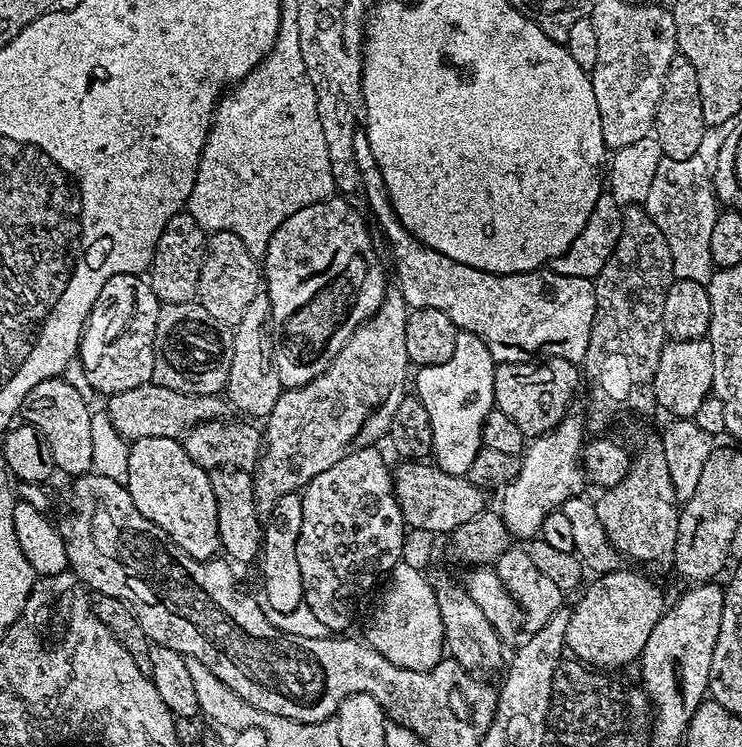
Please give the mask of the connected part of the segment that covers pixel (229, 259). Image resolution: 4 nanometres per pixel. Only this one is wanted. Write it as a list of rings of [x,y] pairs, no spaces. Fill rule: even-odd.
[[[214,232],[207,237],[204,245],[204,261],[198,274],[198,302],[206,310],[210,310],[218,322],[235,326],[238,318],[242,318],[246,306],[254,302],[254,298],[262,290],[262,268],[257,257],[246,250],[246,242],[233,232]]]

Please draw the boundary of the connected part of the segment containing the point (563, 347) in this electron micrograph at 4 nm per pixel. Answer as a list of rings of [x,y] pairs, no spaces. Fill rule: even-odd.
[[[363,130],[354,134],[354,159],[358,162],[358,170],[362,170],[360,192],[372,207],[372,214],[388,239],[396,280],[400,283],[398,290],[409,309],[442,310],[459,331],[482,338],[490,354],[502,364],[529,354],[583,361],[590,346],[590,330],[596,313],[596,285],[592,280],[570,278],[551,270],[487,272],[446,258],[446,254],[414,238],[396,217],[386,190],[386,178],[382,178],[382,170],[378,170],[378,158],[374,158],[370,138]]]

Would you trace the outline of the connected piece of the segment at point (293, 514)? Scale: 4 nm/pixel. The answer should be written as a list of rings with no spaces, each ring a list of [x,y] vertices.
[[[301,493],[282,494],[282,498],[274,502],[274,510],[270,510],[263,521],[262,529],[258,565],[260,564],[260,576],[264,579],[263,599],[267,607],[274,610],[294,610],[294,606],[304,603],[302,570],[298,570],[298,534],[302,534]]]

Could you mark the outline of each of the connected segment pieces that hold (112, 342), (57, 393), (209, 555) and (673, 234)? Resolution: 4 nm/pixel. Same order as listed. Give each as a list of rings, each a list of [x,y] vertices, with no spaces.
[[[114,274],[98,294],[80,333],[78,359],[86,370],[93,393],[107,398],[122,390],[134,390],[152,379],[154,338],[162,305],[151,283],[140,274]]]
[[[55,376],[49,380],[38,382],[30,394],[22,402],[19,415],[29,424],[33,424],[44,435],[46,442],[50,442],[50,454],[54,454],[56,472],[65,472],[68,476],[83,478],[93,471],[92,459],[94,458],[94,446],[92,444],[90,422],[94,412],[89,401],[74,390],[70,381]]]
[[[138,438],[131,441],[126,485],[134,506],[146,514],[154,526],[162,526],[166,534],[190,558],[211,560],[221,551],[218,536],[218,506],[210,486],[208,472],[186,454],[179,439]]]
[[[700,154],[686,159],[670,159],[664,156],[658,164],[650,189],[642,199],[642,206],[654,224],[662,230],[663,236],[667,238],[667,246],[671,252],[673,277],[708,284],[714,271],[710,258],[710,237],[720,210],[710,179],[709,161],[706,162],[702,157],[703,155]]]

